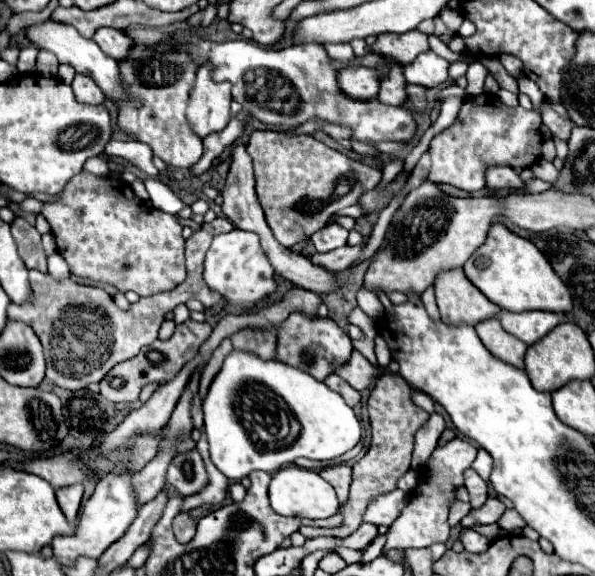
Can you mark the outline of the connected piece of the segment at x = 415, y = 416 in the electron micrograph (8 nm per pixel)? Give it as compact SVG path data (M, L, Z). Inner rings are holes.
M384 373L376 379L376 385L368 397L368 417L372 425L372 443L368 453L352 467L352 485L350 485L350 497L340 507L340 513L344 517L344 523L332 529L316 529L316 527L300 527L300 533L306 539L330 535L330 537L348 537L354 533L364 517L364 511L368 503L384 493L390 493L398 487L398 479L410 469L410 457L414 449L414 433L428 421L428 413L414 405L410 401L410 387L400 375Z

